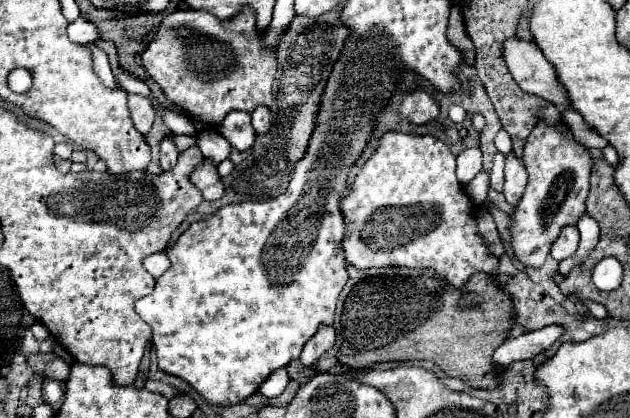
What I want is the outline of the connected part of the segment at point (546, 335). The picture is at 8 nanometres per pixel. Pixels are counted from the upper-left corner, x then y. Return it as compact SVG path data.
M547 326L535 332L527 332L521 334L519 338L511 338L505 340L493 354L493 364L497 368L505 368L517 360L525 360L525 358L533 358L537 356L541 350L547 350L559 336L563 334L561 326Z

